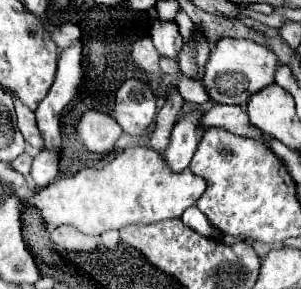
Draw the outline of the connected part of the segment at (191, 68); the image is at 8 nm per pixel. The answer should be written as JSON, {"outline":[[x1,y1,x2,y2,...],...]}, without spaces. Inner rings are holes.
{"outline":[[187,44,183,46,183,52,181,52,181,56,179,56,179,68,181,68,181,70,183,70,183,74,187,74,191,80,197,80,193,52,189,50,189,46,187,46]]}

